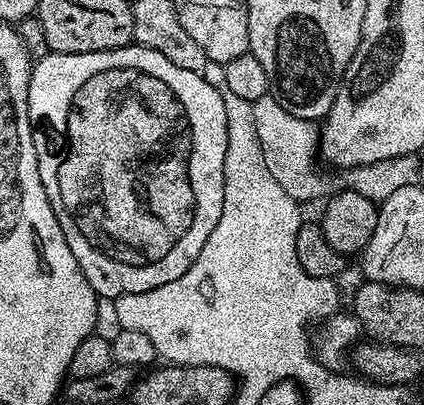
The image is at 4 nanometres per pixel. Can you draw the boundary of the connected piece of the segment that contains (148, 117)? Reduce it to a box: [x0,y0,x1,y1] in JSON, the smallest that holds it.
[28,44,228,299]

